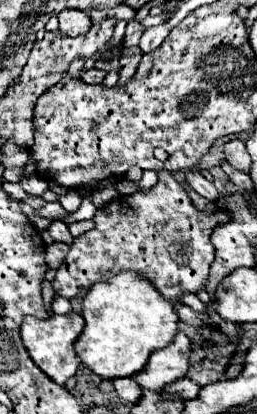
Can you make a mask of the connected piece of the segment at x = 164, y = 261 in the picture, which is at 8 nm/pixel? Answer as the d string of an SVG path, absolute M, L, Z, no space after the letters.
M157 171L157 177L157 185L151 189L119 195L97 209L93 217L95 229L73 239L71 251L51 281L55 295L71 299L95 283L109 281L121 271L145 275L173 305L181 301L183 293L199 293L207 285L209 265L215 257L211 233L217 223L229 219L229 213L199 211L171 171Z

